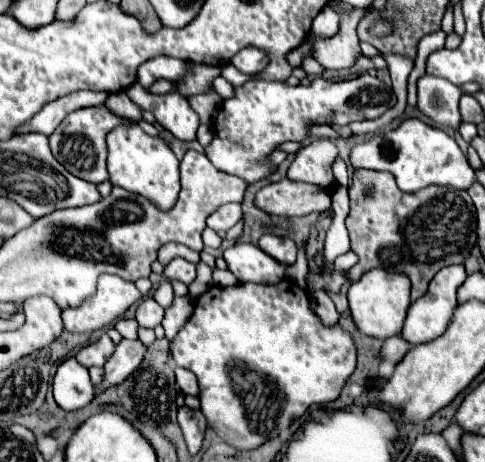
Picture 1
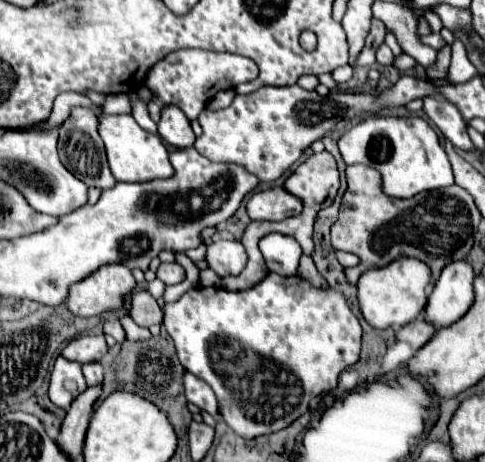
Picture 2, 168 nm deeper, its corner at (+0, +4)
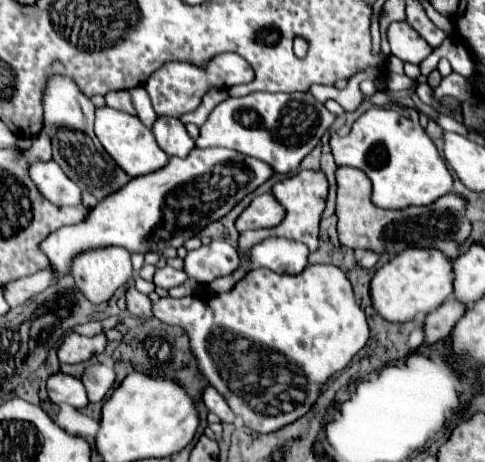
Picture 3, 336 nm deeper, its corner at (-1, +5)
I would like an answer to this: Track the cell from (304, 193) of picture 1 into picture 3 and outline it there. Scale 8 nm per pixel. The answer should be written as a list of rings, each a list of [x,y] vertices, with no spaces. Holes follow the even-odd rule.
[[[273,193],[257,195],[251,205],[239,215],[235,221],[237,231],[247,229],[261,229],[261,227],[275,227],[283,221],[283,205],[279,205],[273,197]]]

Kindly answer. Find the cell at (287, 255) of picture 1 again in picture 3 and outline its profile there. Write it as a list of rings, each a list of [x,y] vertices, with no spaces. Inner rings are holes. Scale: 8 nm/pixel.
[[[271,237],[271,239],[265,239],[263,243],[255,245],[247,257],[241,257],[241,267],[235,273],[215,279],[209,287],[215,293],[231,291],[233,285],[245,273],[249,273],[257,267],[267,267],[275,273],[297,275],[307,267],[307,255],[309,255],[309,249],[303,247],[303,243],[293,241],[293,239],[283,239],[283,237]]]

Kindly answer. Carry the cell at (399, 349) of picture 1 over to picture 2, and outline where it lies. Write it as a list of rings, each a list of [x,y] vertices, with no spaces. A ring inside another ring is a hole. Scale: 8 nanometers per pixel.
[[[418,318],[418,320],[402,326],[402,328],[396,332],[396,338],[410,342],[414,350],[420,350],[420,348],[432,338],[434,332],[436,332],[436,326],[434,326],[434,324],[426,322],[424,318]]]

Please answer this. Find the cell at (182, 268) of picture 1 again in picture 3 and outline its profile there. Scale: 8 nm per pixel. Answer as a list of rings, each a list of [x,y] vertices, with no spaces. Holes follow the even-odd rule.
[[[169,265],[155,271],[155,285],[157,285],[157,287],[163,287],[163,289],[177,287],[177,285],[181,285],[185,279],[187,279],[187,273],[185,273],[185,271],[177,271],[177,269],[169,267]]]

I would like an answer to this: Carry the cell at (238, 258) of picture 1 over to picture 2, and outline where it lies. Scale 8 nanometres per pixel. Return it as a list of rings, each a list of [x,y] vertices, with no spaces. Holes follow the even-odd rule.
[[[220,240],[206,246],[204,260],[220,278],[238,276],[246,266],[246,250],[236,240]]]

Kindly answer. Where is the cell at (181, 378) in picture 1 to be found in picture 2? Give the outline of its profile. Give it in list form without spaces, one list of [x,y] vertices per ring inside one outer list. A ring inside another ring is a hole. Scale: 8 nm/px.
[[[186,372],[184,376],[184,388],[186,388],[186,398],[190,404],[198,406],[200,410],[216,416],[218,414],[218,402],[216,396],[212,392],[212,388],[208,388],[206,382],[198,380],[194,374]]]

